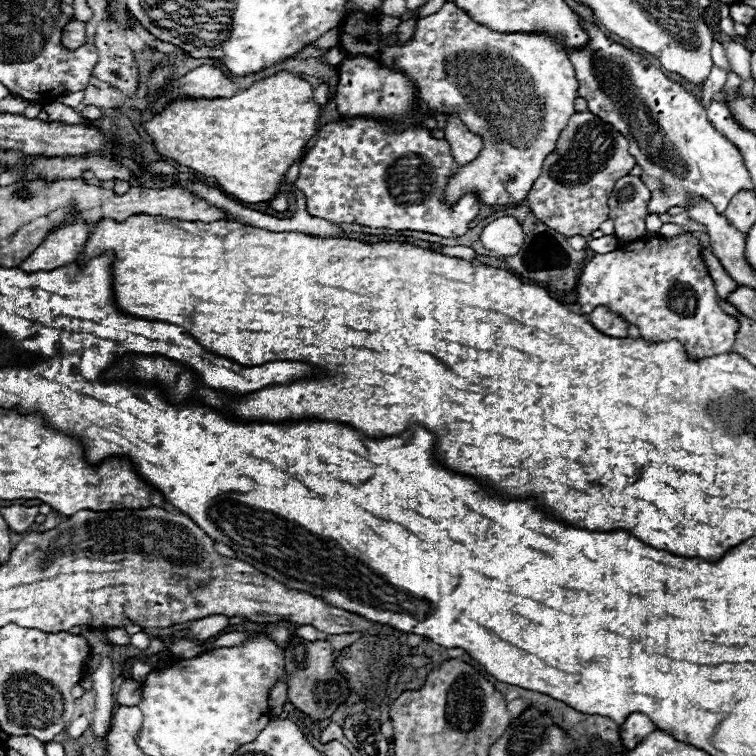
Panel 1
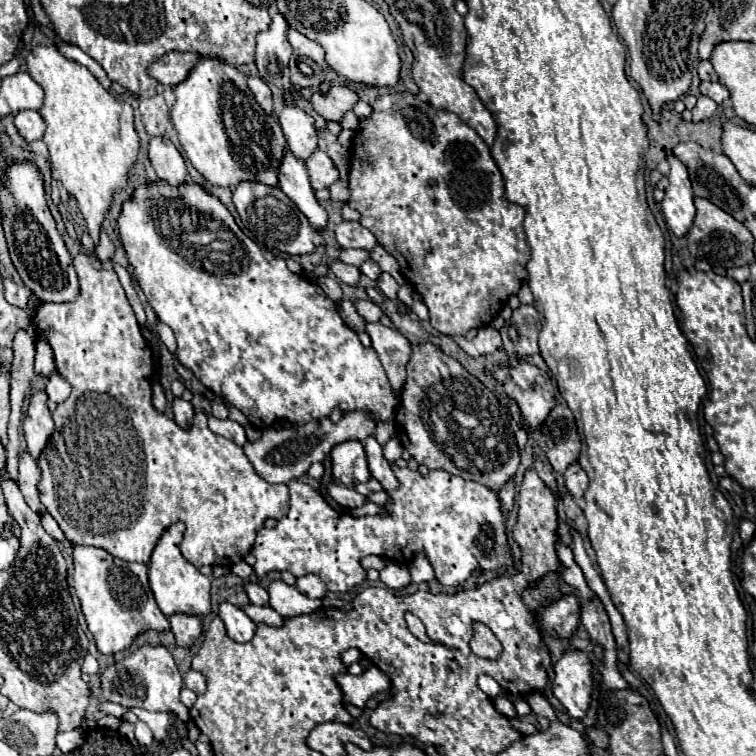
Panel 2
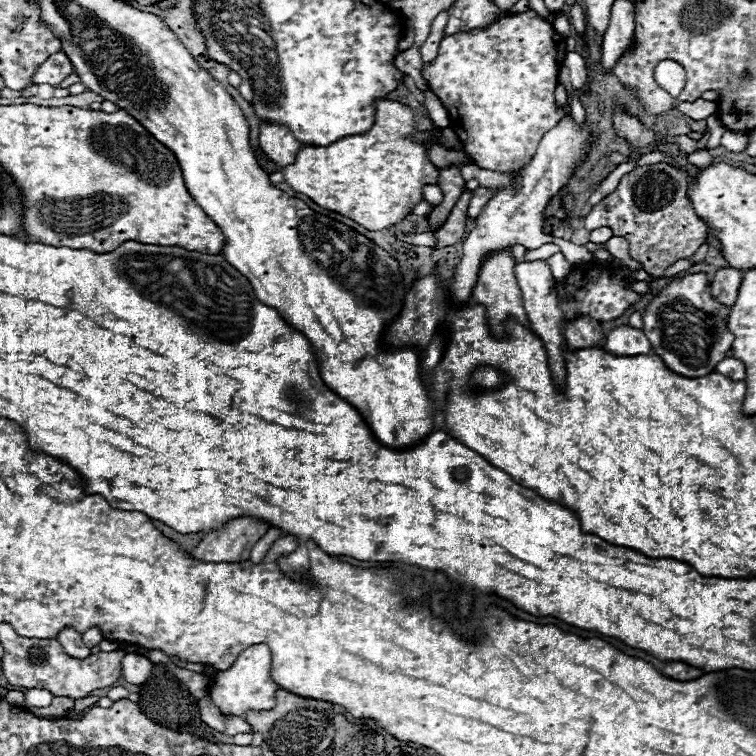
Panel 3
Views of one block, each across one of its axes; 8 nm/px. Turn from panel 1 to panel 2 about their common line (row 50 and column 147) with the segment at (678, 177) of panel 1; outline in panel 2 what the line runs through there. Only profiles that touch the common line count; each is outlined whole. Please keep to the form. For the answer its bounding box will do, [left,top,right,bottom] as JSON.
[74,546,170,656]

